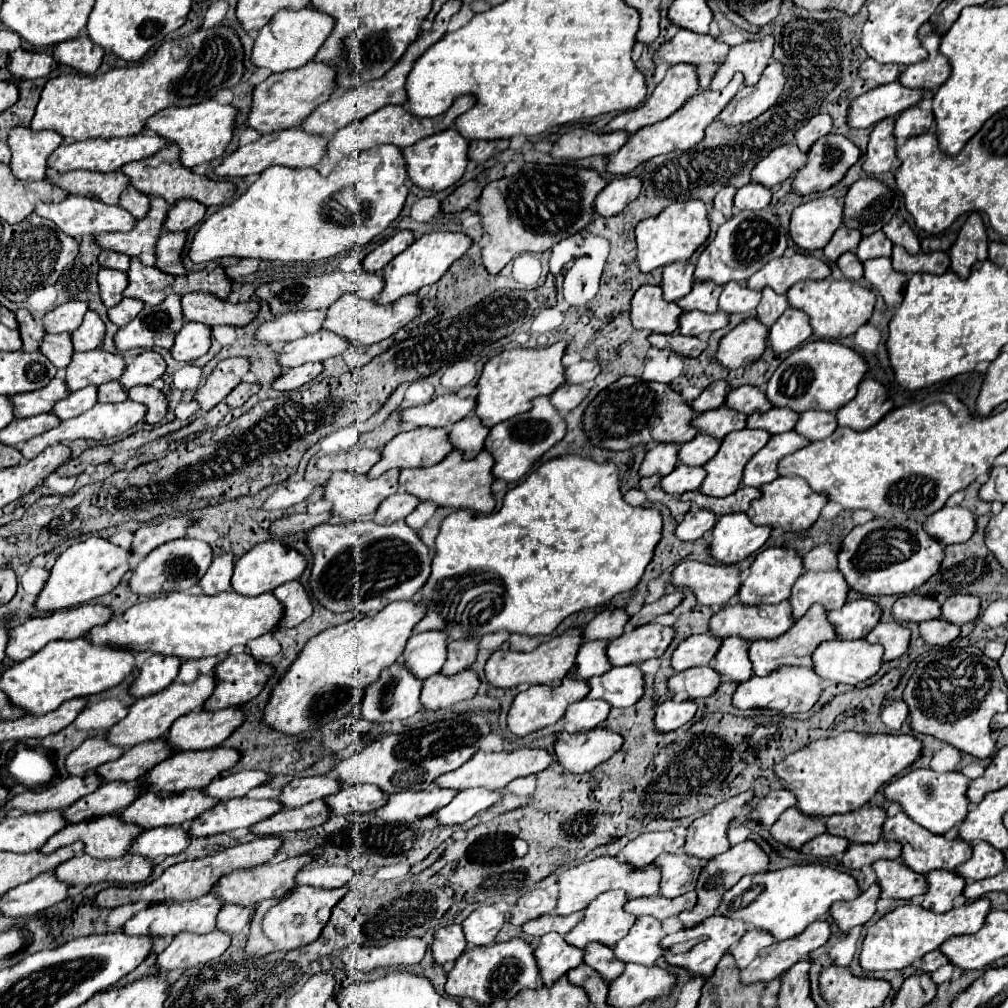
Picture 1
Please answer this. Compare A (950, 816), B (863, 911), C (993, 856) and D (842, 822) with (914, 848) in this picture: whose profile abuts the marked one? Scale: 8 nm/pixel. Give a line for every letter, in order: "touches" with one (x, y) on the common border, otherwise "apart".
A: touches (921, 825)
B: apart
C: touches (966, 860)
D: touches (882, 826)

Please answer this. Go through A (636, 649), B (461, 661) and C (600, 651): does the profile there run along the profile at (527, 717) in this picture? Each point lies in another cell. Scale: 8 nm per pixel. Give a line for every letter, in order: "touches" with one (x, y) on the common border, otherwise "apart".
A: apart
B: apart
C: touches (577, 677)

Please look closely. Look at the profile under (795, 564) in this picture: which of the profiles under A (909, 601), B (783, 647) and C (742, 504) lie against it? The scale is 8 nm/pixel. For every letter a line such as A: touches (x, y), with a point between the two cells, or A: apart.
A: apart
B: apart
C: apart

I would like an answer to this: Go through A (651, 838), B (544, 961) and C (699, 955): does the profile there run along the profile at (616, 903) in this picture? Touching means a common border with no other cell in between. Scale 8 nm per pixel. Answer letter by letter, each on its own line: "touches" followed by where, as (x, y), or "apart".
A: apart
B: touches (570, 944)
C: apart

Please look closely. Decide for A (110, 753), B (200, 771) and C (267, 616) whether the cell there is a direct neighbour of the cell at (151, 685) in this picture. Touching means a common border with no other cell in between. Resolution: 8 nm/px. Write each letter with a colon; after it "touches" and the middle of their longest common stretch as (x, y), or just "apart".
A: apart
B: apart
C: touches (168, 655)

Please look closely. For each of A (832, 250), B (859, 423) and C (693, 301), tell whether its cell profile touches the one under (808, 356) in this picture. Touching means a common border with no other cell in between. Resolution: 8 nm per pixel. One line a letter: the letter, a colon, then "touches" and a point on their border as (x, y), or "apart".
A: apart
B: touches (854, 396)
C: apart

